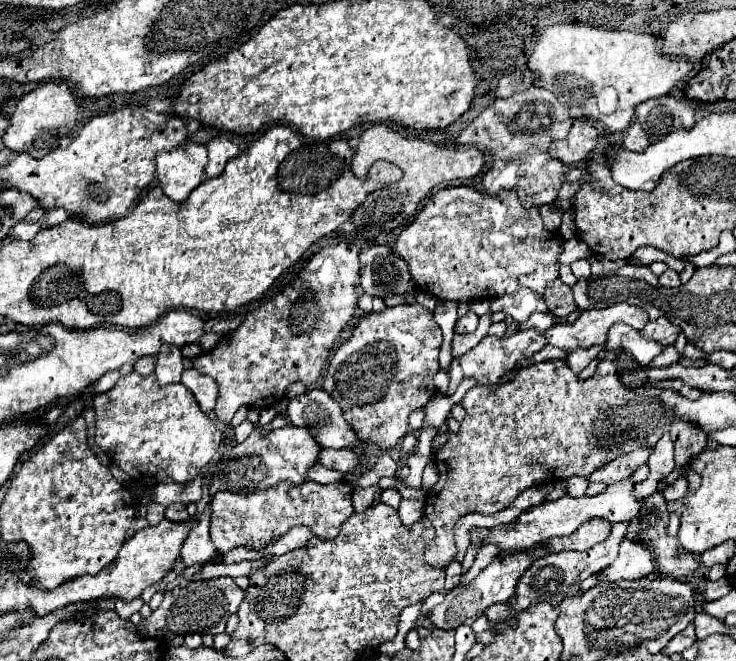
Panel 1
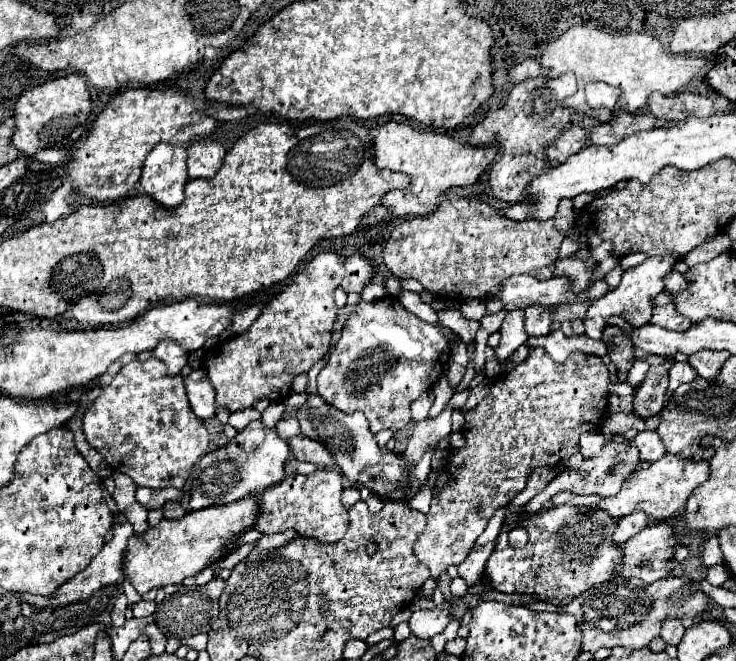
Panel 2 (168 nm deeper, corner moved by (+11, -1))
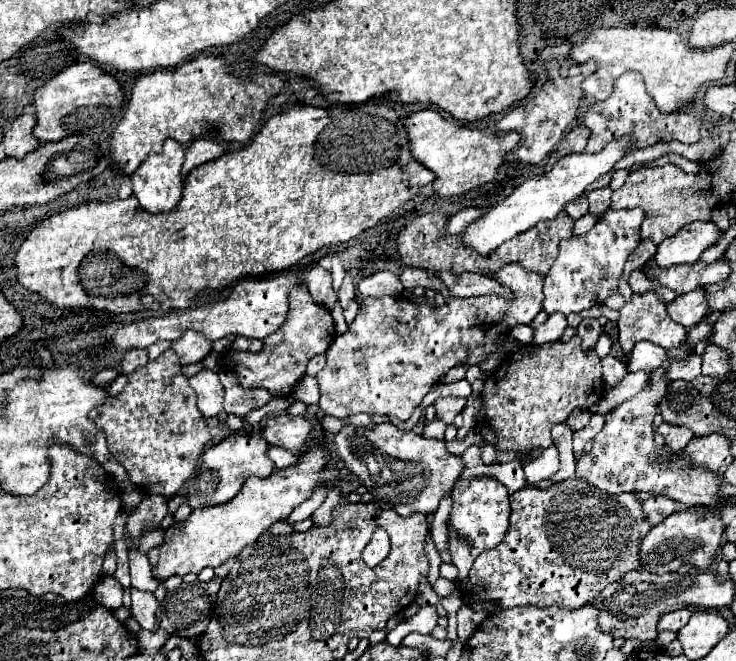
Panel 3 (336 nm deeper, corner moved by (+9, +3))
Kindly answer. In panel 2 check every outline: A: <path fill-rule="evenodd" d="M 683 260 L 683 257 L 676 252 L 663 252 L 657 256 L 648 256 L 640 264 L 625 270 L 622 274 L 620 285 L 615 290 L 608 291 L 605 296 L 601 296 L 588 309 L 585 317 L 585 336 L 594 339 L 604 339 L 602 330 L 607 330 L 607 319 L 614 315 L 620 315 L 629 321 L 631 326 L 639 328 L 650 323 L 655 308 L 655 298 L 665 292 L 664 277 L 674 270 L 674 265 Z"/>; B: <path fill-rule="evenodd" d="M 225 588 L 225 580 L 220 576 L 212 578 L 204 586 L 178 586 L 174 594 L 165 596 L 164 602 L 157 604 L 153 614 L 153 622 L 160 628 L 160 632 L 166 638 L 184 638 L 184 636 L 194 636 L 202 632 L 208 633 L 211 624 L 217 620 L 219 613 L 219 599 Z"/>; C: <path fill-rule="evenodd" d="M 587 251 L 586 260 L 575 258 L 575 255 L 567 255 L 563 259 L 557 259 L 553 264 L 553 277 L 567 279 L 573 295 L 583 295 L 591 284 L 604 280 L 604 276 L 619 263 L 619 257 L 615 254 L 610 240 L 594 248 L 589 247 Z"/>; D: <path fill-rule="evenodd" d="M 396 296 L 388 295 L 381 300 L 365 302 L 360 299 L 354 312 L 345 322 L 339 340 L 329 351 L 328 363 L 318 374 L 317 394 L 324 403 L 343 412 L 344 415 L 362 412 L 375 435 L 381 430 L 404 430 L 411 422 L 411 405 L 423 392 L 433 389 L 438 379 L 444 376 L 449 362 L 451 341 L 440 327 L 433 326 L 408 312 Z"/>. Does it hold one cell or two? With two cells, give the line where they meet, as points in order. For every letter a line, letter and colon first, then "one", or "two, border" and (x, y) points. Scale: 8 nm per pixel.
A: one
B: one
C: one
D: one

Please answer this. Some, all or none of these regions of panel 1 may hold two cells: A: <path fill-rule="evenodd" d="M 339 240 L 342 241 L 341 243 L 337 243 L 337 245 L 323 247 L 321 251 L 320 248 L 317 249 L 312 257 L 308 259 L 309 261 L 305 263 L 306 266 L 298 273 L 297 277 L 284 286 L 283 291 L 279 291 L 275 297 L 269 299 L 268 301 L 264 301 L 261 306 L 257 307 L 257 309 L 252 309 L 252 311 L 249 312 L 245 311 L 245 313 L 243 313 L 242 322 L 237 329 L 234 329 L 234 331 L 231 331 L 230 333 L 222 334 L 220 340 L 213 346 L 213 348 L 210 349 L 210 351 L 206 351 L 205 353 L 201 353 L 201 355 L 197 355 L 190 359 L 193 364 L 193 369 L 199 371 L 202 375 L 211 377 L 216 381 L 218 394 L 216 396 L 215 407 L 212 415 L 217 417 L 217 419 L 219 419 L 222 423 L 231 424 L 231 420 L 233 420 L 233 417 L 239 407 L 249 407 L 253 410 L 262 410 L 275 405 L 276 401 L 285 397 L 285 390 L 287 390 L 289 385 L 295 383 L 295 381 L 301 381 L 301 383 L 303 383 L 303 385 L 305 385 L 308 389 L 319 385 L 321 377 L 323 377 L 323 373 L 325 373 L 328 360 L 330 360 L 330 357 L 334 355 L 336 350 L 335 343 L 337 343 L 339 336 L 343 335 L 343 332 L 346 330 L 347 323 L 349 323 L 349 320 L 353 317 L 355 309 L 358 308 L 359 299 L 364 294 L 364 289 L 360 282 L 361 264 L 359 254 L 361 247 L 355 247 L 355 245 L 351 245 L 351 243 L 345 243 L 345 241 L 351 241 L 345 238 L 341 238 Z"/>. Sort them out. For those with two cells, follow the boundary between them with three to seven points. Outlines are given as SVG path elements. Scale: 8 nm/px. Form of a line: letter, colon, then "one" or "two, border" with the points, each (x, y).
A: one

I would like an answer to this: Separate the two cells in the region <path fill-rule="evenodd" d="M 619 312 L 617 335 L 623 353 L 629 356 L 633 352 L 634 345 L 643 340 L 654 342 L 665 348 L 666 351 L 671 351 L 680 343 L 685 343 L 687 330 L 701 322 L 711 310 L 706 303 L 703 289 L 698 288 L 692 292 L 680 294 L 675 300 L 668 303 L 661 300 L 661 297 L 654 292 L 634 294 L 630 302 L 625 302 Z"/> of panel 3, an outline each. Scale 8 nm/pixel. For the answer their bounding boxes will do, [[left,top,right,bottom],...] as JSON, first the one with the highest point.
[[666,288,711,329],[617,292,688,355]]

